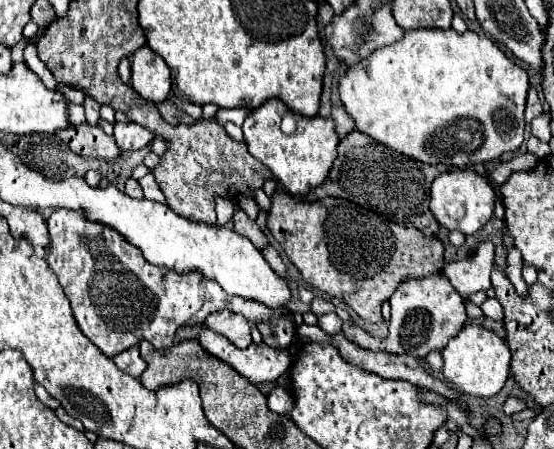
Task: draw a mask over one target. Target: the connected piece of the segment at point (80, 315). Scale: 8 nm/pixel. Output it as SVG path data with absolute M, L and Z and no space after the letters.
M55 209L47 225L51 233L47 263L71 301L79 329L107 357L115 357L141 341L149 341L155 349L167 349L173 345L179 327L201 325L207 315L221 309L243 313L253 323L257 319L281 317L281 309L273 311L257 301L229 297L217 283L197 273L177 275L147 263L141 251L121 239L117 231L87 221L81 211Z

